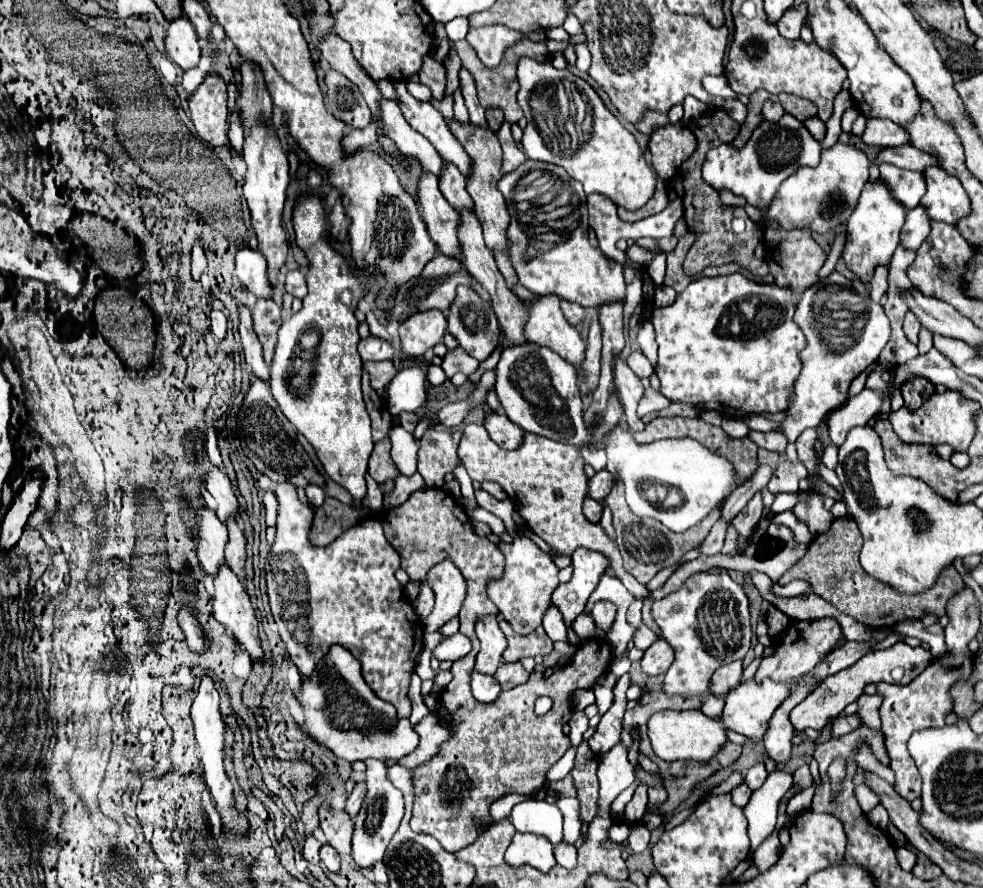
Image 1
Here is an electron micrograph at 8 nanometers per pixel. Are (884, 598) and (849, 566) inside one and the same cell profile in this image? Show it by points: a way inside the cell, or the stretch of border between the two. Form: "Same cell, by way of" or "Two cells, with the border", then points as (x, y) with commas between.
Same cell, by way of (868, 584)

